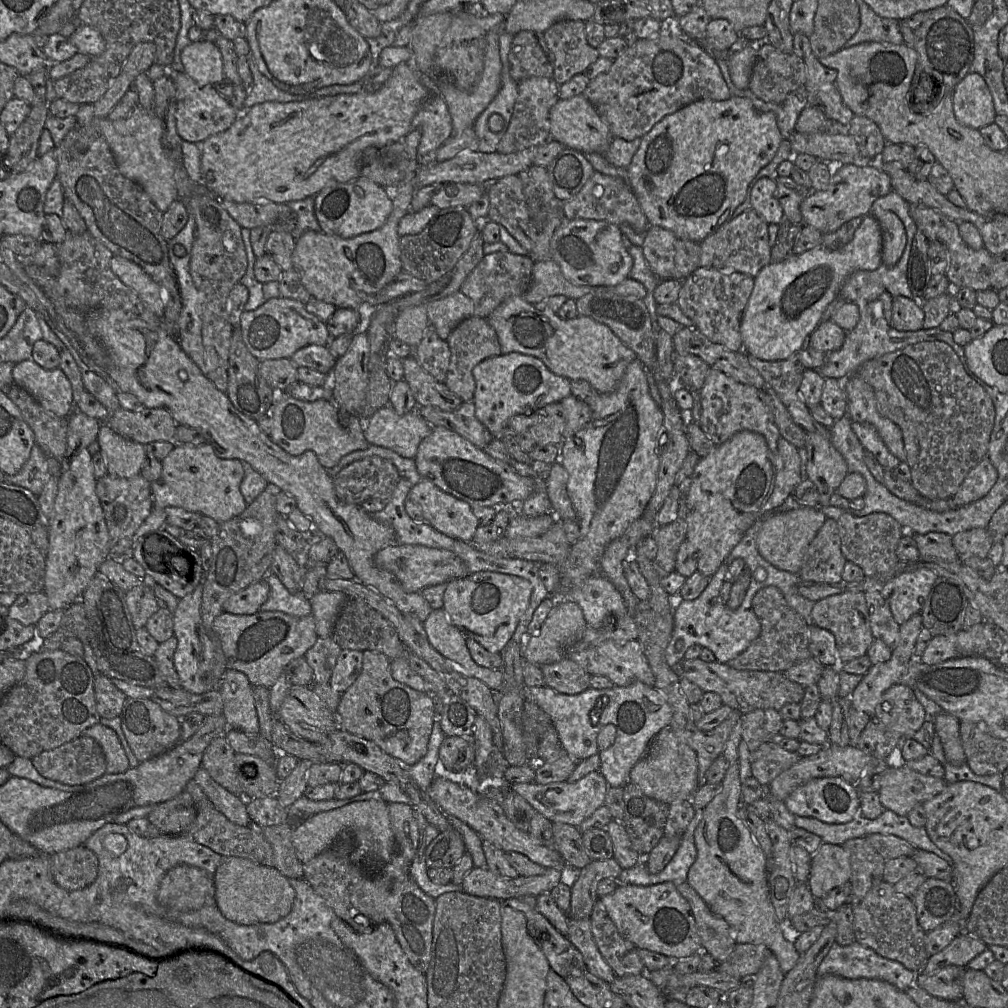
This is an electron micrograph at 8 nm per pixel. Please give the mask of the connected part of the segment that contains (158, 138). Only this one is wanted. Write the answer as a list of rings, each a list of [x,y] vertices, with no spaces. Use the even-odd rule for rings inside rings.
[[[81,104],[75,117],[78,126],[92,126],[104,137],[121,174],[139,184],[161,212],[166,212],[174,201],[179,200],[174,179],[175,169],[165,152],[162,123],[154,111],[138,105],[128,117],[110,120],[108,117],[97,118],[93,104]]]

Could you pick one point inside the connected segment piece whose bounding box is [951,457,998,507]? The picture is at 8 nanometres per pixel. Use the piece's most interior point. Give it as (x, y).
(979, 481)

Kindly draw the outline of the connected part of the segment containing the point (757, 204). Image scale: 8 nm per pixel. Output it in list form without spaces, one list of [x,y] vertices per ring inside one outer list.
[[[774,177],[756,181],[750,193],[751,209],[768,224],[780,224],[784,220],[783,208],[776,198],[777,185]]]

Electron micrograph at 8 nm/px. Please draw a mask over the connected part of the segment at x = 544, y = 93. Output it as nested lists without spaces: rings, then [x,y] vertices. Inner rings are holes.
[[[530,77],[518,83],[518,97],[509,125],[498,143],[497,151],[511,154],[530,147],[539,147],[551,139],[550,110],[559,99],[559,85],[553,78]]]

